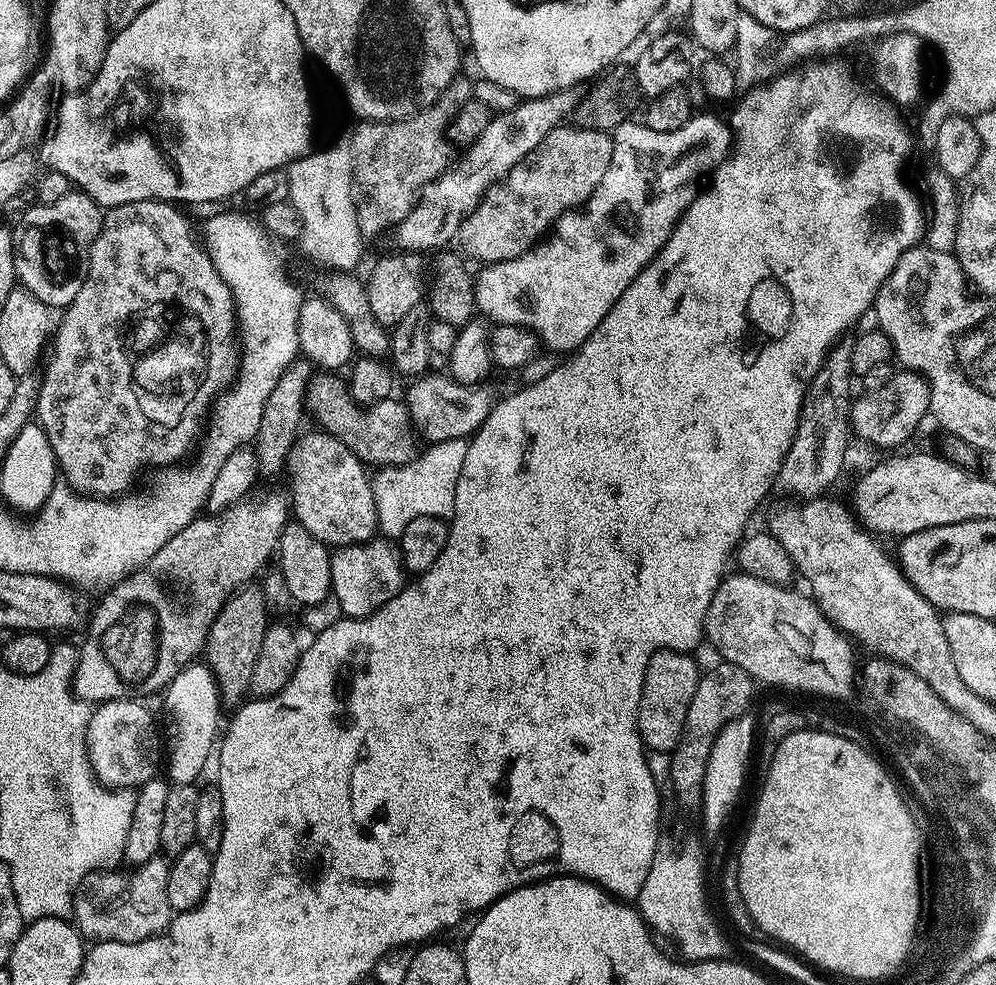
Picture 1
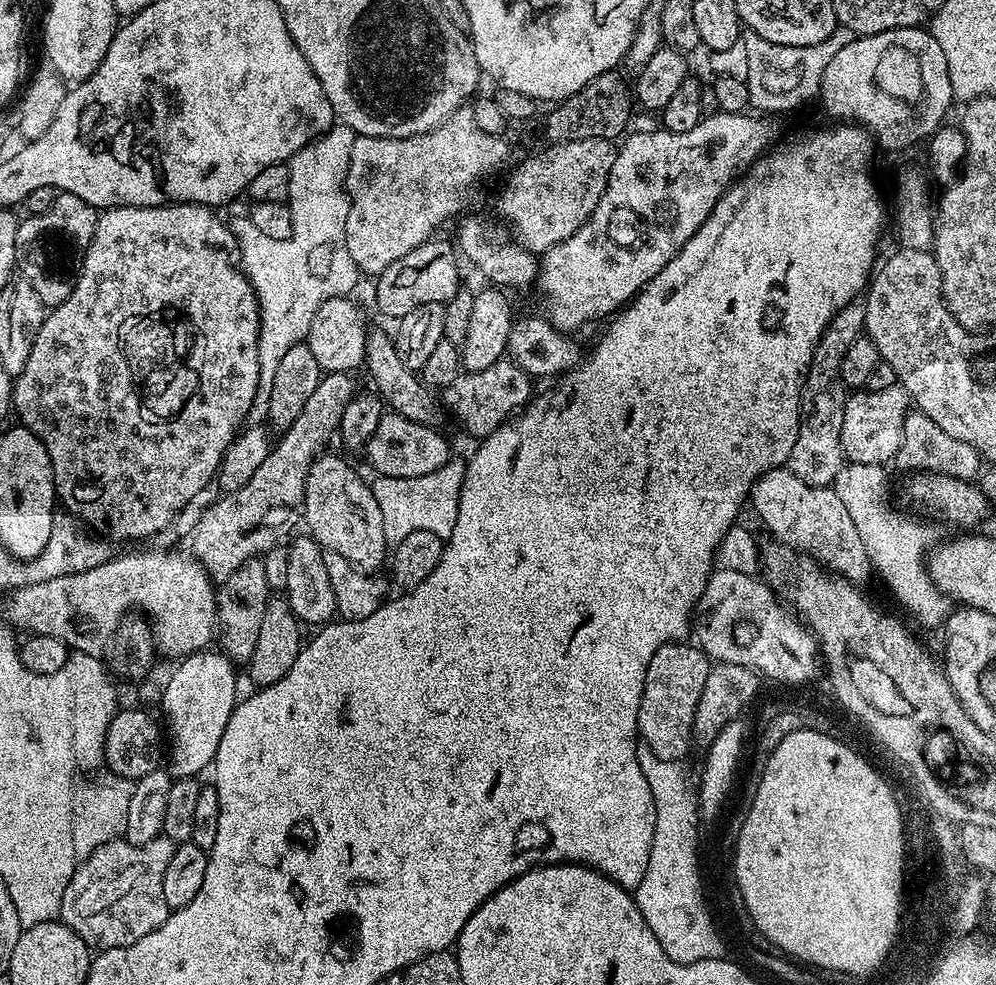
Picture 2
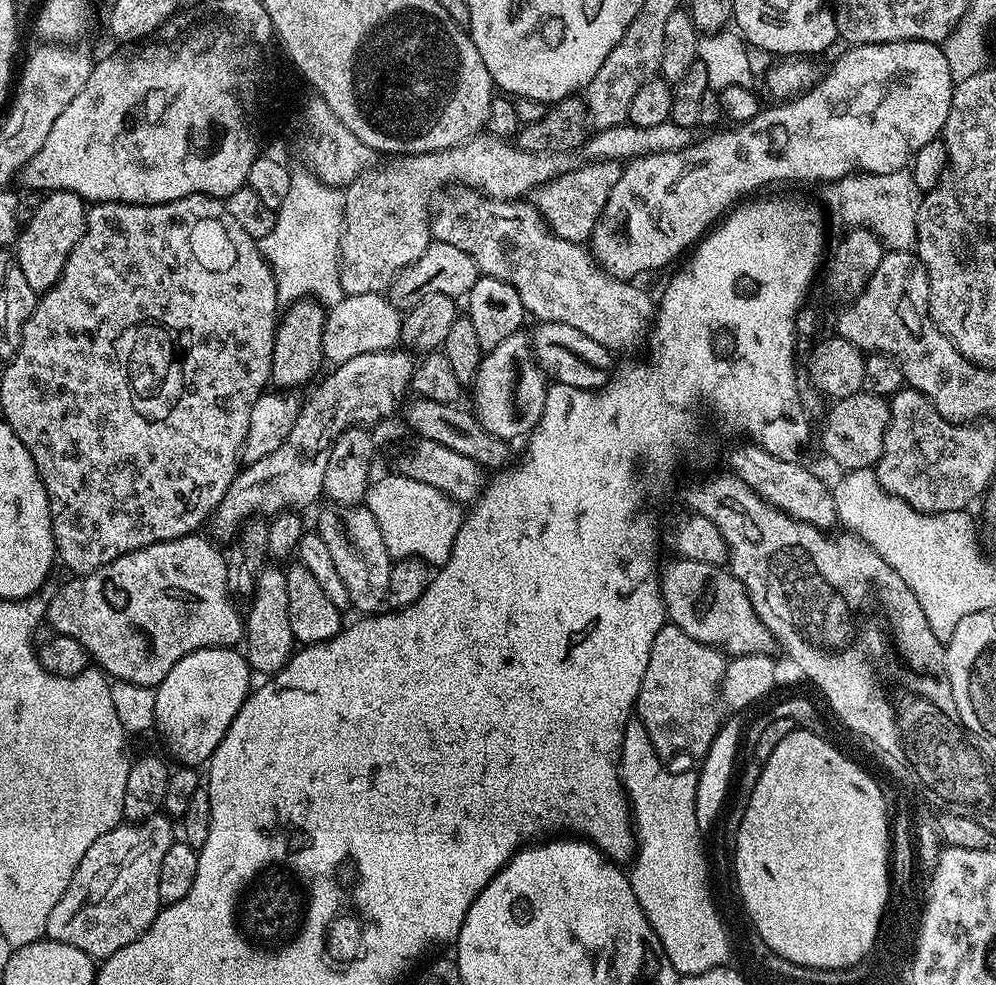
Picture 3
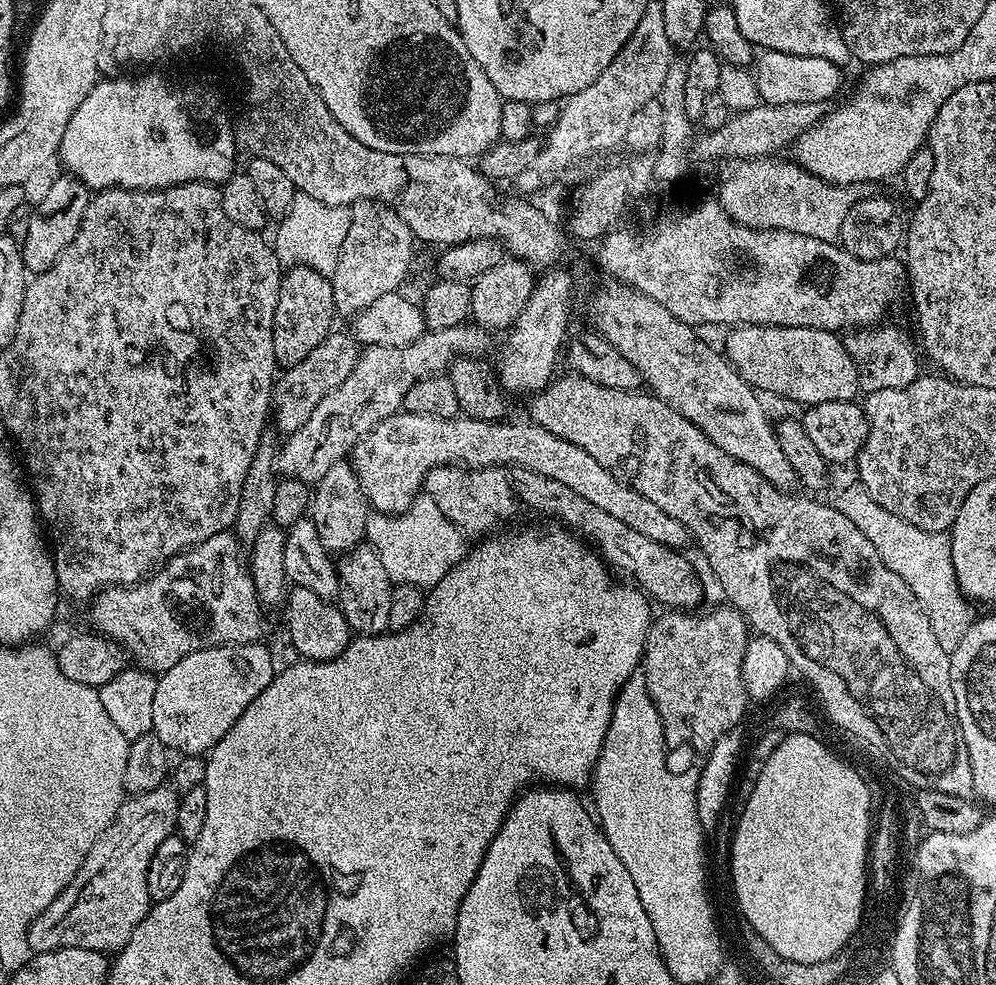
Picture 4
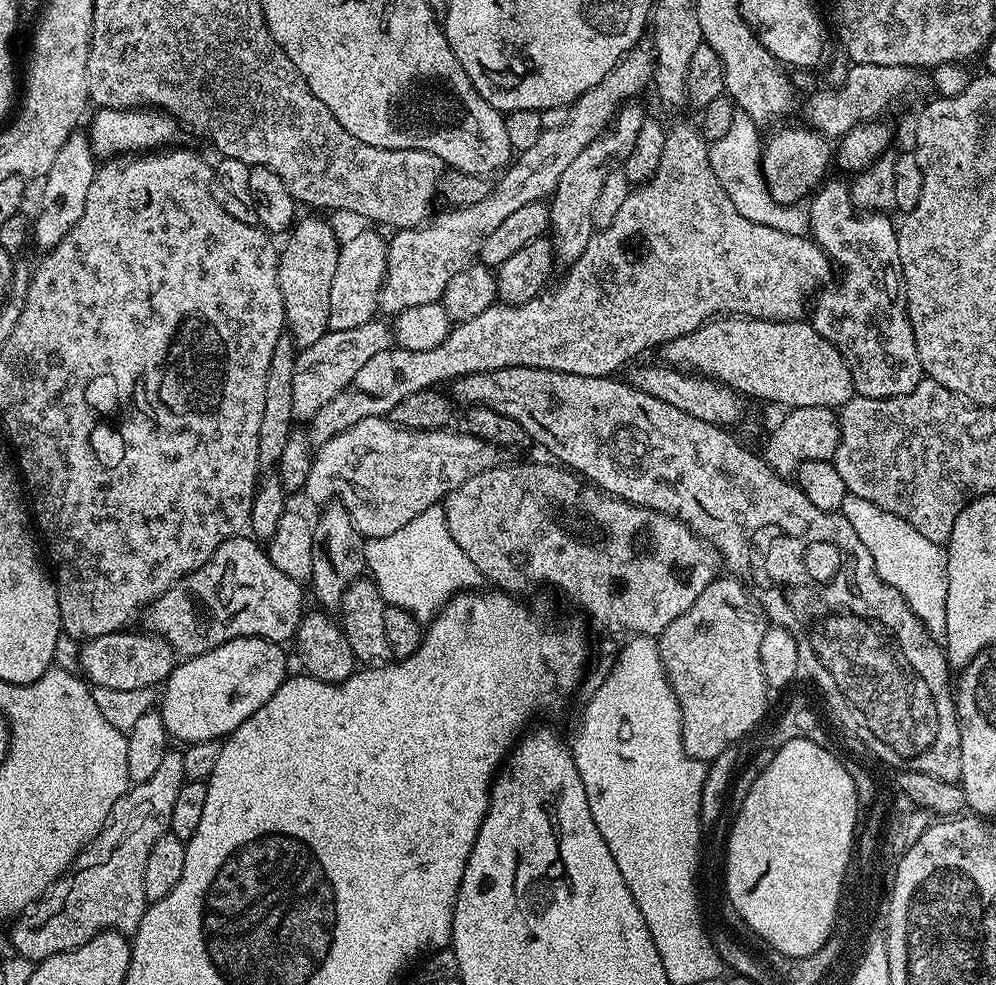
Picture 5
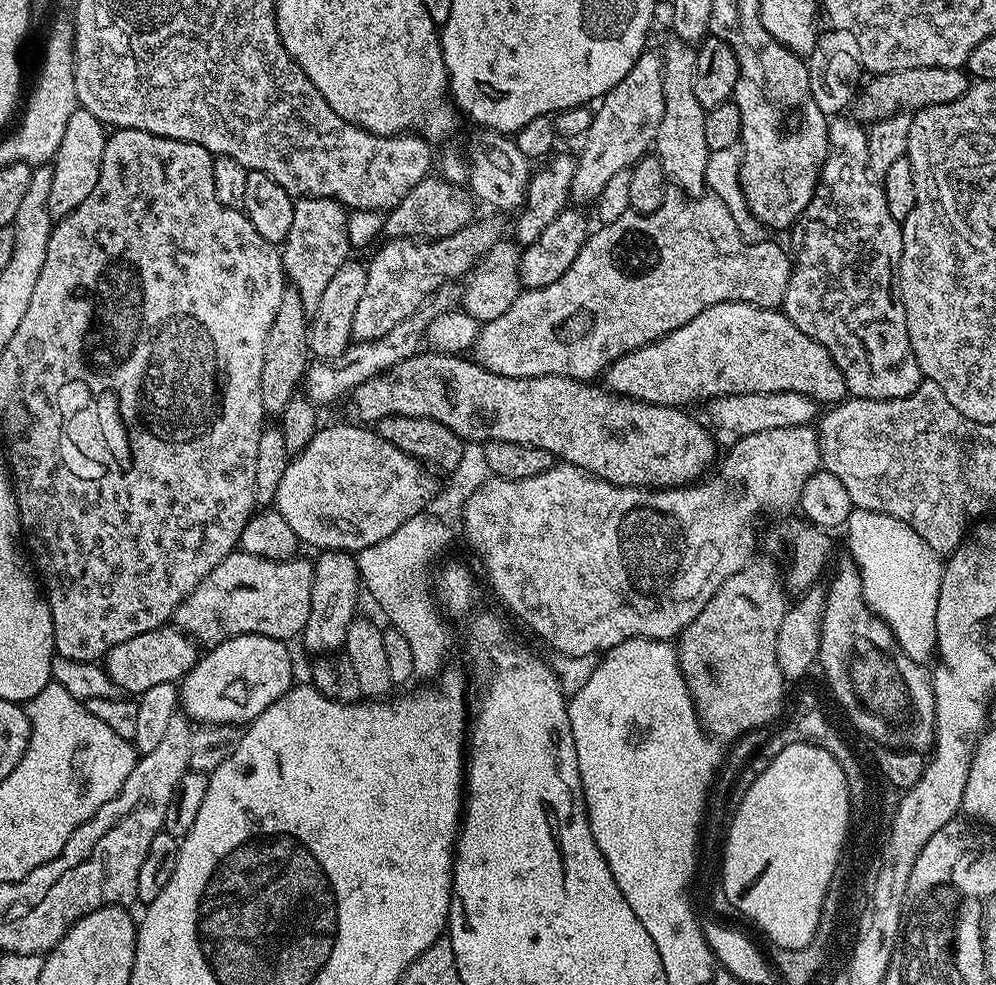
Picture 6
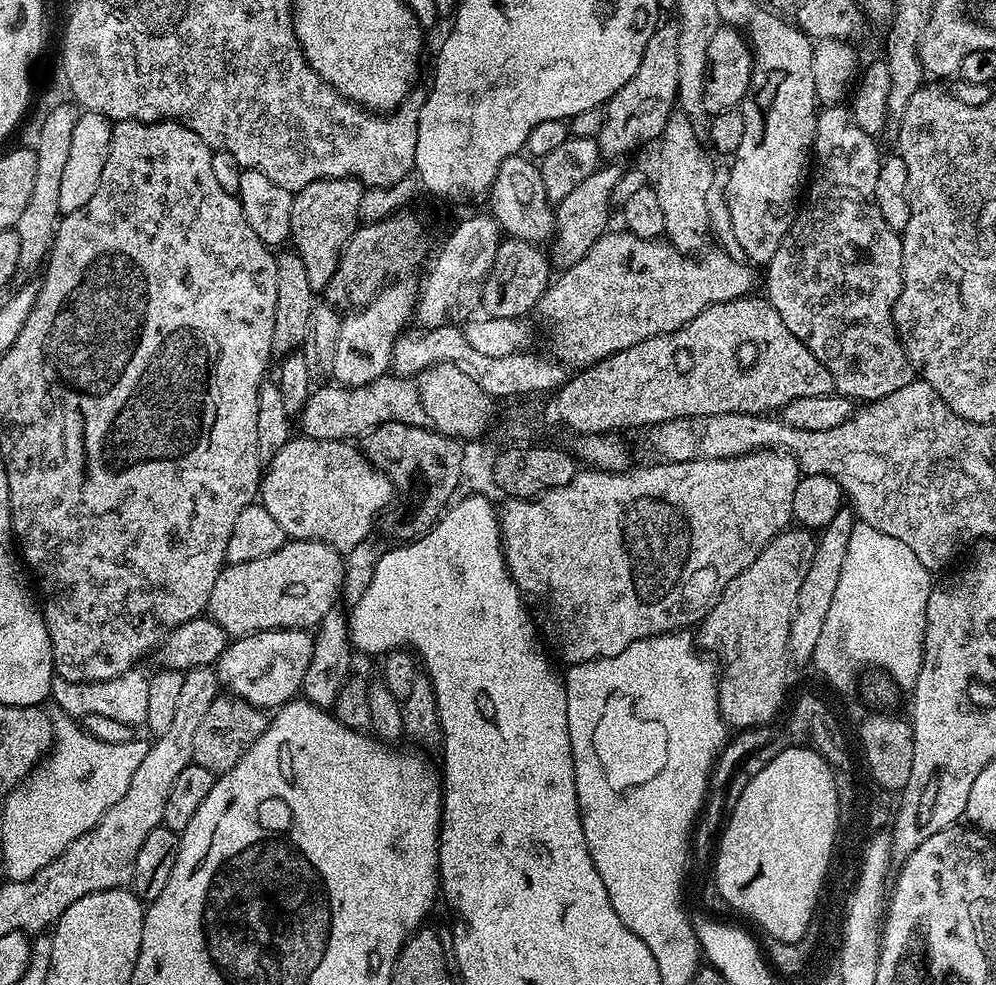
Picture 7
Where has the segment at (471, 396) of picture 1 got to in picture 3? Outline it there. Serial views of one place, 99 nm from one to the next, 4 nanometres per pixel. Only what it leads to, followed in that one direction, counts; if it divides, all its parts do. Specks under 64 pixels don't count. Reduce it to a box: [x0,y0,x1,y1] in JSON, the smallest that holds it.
[470,331,548,442]

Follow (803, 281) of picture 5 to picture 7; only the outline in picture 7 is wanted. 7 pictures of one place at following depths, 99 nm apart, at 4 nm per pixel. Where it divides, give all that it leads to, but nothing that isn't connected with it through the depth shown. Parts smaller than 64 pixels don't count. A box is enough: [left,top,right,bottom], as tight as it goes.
[538,230,756,370]

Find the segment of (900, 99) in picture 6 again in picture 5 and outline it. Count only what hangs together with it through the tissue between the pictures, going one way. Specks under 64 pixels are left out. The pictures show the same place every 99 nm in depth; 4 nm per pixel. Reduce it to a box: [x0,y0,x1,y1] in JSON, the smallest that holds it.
[803,63,926,140]

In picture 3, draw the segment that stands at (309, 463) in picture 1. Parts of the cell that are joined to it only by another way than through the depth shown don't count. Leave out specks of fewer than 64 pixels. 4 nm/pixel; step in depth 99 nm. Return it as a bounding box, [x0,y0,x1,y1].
[318,506,394,614]

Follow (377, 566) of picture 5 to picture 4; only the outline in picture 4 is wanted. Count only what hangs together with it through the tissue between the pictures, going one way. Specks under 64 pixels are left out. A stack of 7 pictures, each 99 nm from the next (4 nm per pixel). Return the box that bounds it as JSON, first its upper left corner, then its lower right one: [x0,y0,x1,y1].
[367,494,466,590]

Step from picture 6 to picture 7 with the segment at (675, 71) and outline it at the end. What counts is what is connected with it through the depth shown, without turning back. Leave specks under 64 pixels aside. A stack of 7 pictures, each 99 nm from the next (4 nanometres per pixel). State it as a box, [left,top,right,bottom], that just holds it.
[654,114,714,254]

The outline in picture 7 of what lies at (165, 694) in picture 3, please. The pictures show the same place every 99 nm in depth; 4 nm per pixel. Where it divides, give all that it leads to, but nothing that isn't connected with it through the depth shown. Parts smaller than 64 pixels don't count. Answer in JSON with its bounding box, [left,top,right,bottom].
[214,628,313,710]

